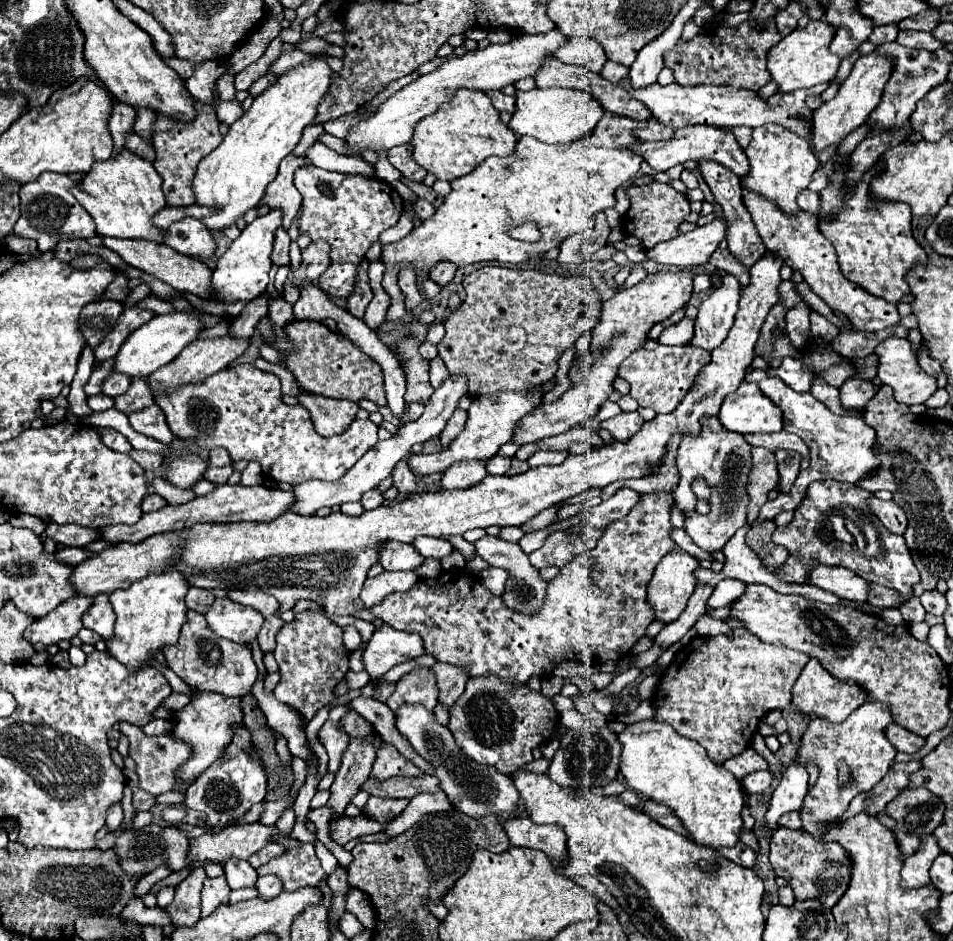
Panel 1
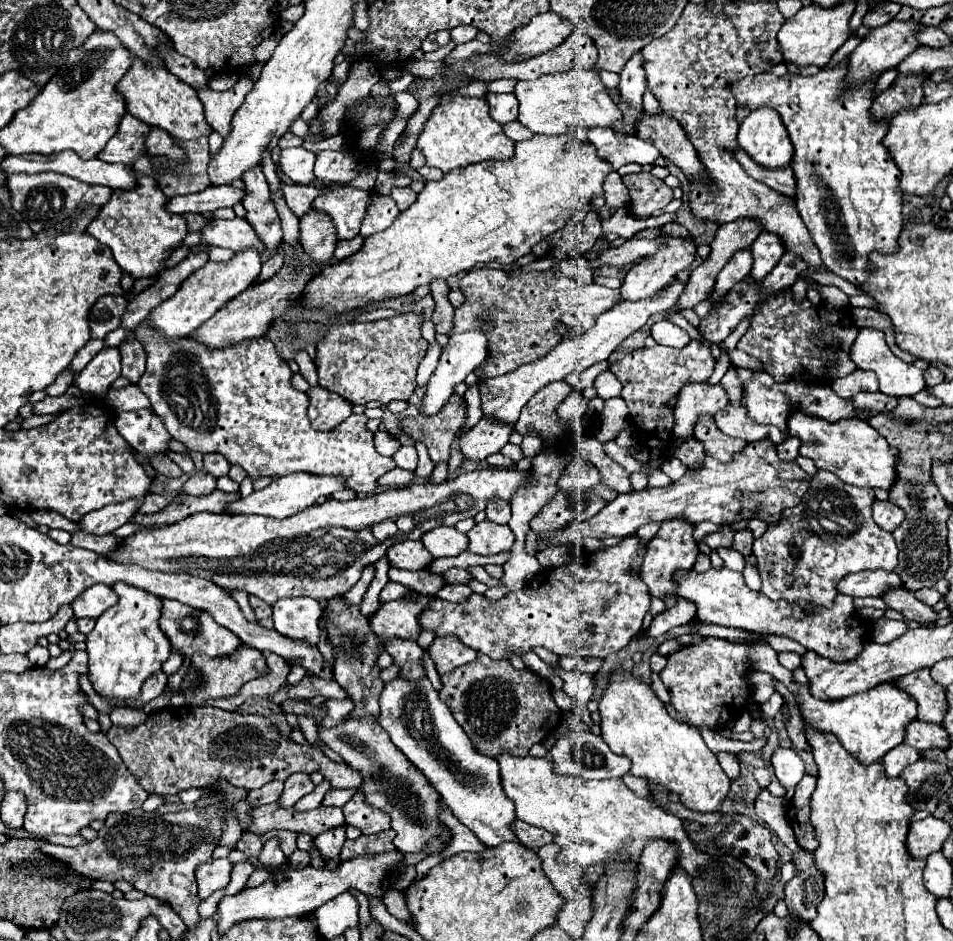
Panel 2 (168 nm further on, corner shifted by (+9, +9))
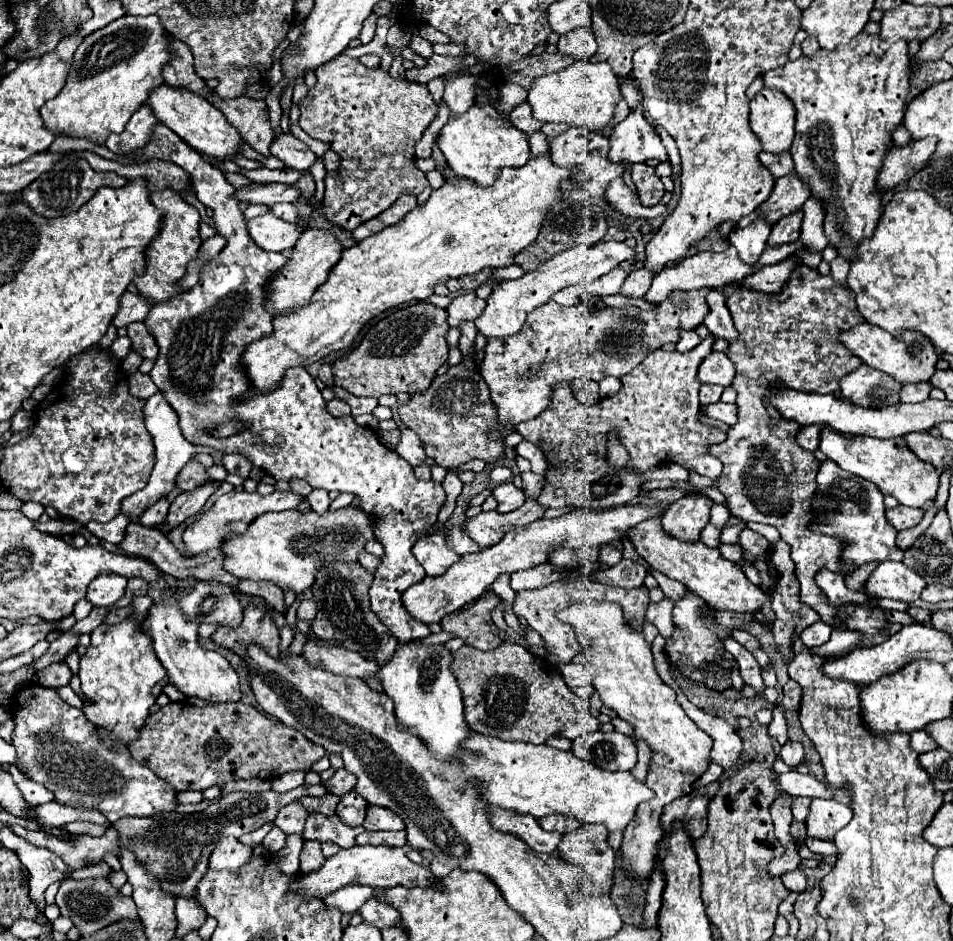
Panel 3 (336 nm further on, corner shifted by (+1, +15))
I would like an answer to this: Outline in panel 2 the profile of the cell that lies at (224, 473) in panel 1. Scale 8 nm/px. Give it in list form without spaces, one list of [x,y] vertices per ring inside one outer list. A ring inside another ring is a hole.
[[[205,470],[195,472],[185,486],[179,490],[183,494],[209,494],[215,488],[215,478],[211,474],[205,474]]]

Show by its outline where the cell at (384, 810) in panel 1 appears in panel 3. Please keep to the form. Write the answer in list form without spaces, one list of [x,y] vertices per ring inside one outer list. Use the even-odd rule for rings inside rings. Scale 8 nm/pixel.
[[[369,806],[363,826],[365,830],[405,830],[403,820],[395,812],[389,812],[389,808],[381,806]]]

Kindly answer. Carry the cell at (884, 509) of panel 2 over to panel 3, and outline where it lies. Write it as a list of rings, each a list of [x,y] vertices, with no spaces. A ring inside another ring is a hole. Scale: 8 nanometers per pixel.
[[[895,506],[891,510],[887,510],[887,520],[895,530],[905,530],[905,528],[913,528],[921,522],[923,518],[923,510],[919,508],[907,508],[907,506]]]

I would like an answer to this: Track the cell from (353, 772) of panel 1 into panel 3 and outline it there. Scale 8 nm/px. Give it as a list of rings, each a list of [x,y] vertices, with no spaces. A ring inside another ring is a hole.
[[[339,562],[329,564],[317,570],[317,580],[313,582],[311,596],[317,600],[317,620],[313,620],[311,630],[317,638],[337,640],[339,646],[347,646],[353,652],[359,652],[367,660],[385,664],[391,660],[393,652],[399,646],[399,640],[391,636],[389,628],[377,618],[369,606],[369,586],[373,582],[373,572],[363,568],[359,562]]]

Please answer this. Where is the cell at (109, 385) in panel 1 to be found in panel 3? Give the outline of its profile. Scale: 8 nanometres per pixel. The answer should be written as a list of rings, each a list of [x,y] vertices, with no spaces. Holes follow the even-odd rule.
[[[119,336],[119,338],[113,342],[113,346],[111,346],[111,352],[113,352],[113,356],[117,358],[117,362],[123,362],[123,358],[129,354],[129,350],[131,350],[131,340],[129,340],[129,336]]]

